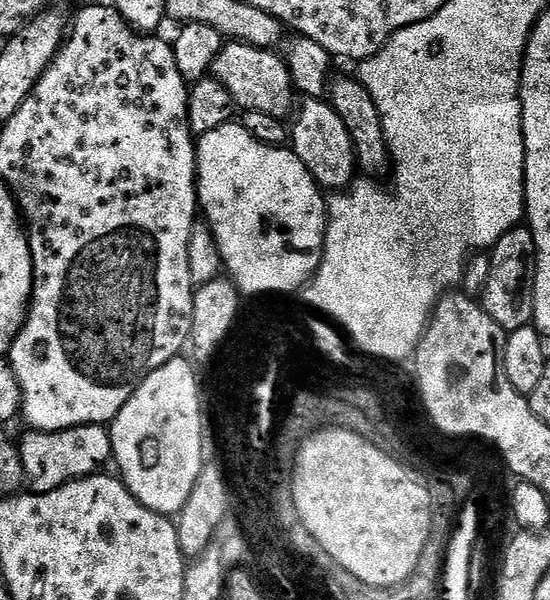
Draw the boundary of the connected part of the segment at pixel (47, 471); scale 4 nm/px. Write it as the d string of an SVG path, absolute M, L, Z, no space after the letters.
M83 424L67 428L61 432L38 432L35 430L25 431L25 436L18 440L20 449L20 461L24 467L25 481L32 484L31 491L49 492L58 490L62 485L69 484L72 480L81 480L84 476L94 476L101 471L104 463L113 459L112 434L103 424Z

